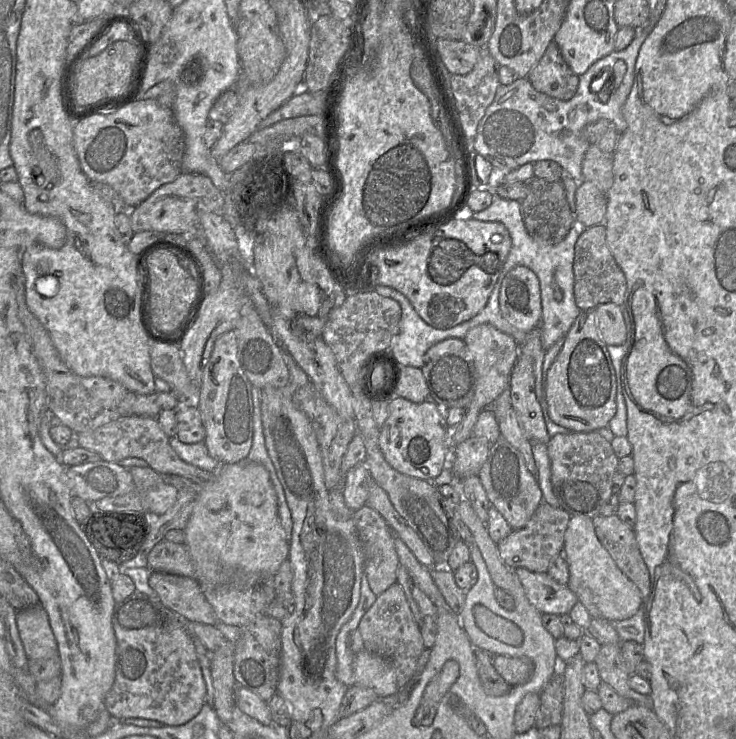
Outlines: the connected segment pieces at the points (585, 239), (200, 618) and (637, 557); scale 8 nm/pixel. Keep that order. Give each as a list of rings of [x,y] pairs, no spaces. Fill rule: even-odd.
[[[604,223],[587,227],[579,235],[575,244],[573,271],[574,297],[580,310],[594,310],[604,303],[624,304],[626,278],[607,245]]]
[[[152,571],[148,583],[161,603],[186,622],[217,625],[217,617],[195,578]]]
[[[617,514],[607,517],[598,515],[593,518],[593,524],[599,541],[609,552],[619,569],[639,588],[644,603],[644,599],[648,598],[650,593],[650,575],[641,555],[634,528],[623,522]]]

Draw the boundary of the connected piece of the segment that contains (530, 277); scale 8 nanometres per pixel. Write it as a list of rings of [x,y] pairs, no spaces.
[[[518,265],[504,277],[499,293],[502,317],[514,328],[531,332],[542,318],[540,282],[528,267]]]

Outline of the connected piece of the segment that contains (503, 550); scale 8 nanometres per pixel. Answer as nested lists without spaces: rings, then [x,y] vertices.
[[[543,501],[523,528],[513,530],[497,543],[501,560],[513,569],[526,568],[537,573],[547,573],[551,560],[563,555],[564,535],[570,518],[571,515],[560,506],[553,507]]]

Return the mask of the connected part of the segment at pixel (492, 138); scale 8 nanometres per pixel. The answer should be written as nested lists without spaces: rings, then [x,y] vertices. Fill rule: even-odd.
[[[647,22],[637,29],[635,38],[626,49],[614,50],[590,66],[579,76],[578,89],[571,100],[562,101],[538,92],[528,78],[518,78],[510,85],[500,85],[494,101],[478,124],[473,141],[474,151],[504,173],[527,163],[553,160],[571,178],[577,182],[584,181],[582,162],[591,143],[584,138],[583,129],[600,119],[609,120],[619,137],[627,129],[621,110],[633,86],[639,50],[654,27],[654,24]]]

